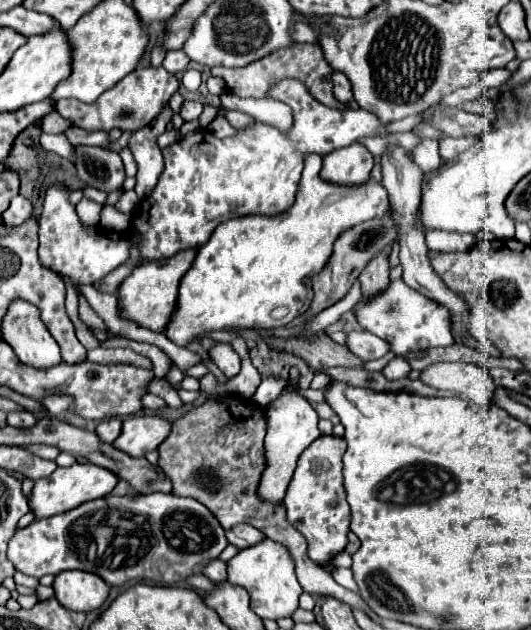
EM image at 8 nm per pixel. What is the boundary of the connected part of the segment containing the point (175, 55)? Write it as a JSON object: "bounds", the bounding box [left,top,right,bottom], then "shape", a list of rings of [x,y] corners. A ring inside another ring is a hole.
{"bounds":[164,50,188,74],"shape":[[[170,50],[166,54],[166,60],[164,60],[164,68],[170,72],[170,74],[176,74],[176,72],[182,72],[186,66],[188,66],[188,56],[182,52],[182,50]]]}

